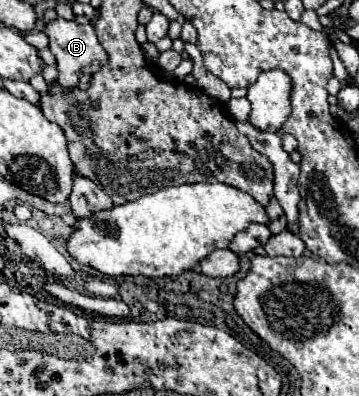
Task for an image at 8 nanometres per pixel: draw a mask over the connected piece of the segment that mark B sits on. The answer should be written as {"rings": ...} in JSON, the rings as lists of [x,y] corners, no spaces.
{"rings":[[[55,18],[45,24],[43,32],[49,38],[49,50],[57,58],[57,70],[59,70],[59,84],[63,88],[73,88],[77,86],[81,74],[95,74],[105,62],[107,62],[107,52],[103,52],[103,46],[97,40],[93,24],[79,24],[77,20],[65,20],[65,18]]]}

